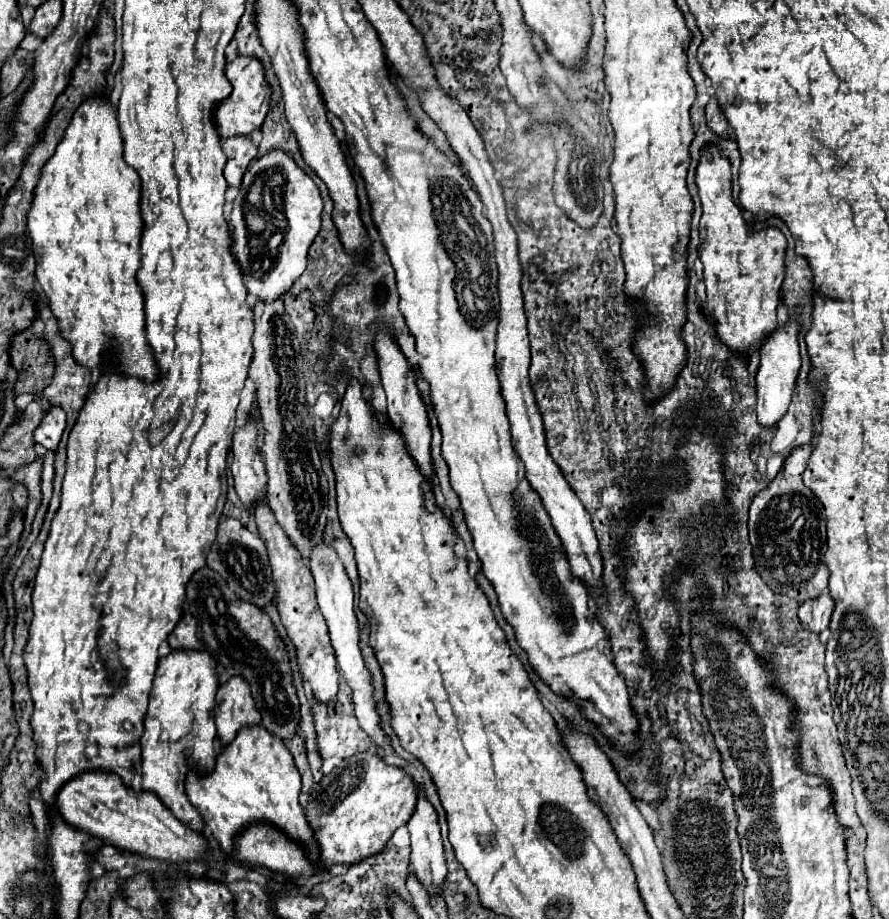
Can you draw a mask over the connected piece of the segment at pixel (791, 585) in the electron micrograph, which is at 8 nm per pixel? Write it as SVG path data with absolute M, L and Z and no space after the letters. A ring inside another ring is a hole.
M811 445L795 447L791 455L785 459L781 473L773 479L773 483L767 489L763 489L755 497L749 509L749 541L753 547L757 573L761 575L765 585L773 593L787 595L797 603L805 601L797 611L803 629L811 633L823 633L833 613L831 597L823 595L829 583L829 571L823 563L823 553L827 551L827 535L825 535L827 517L823 505L801 481L803 471L807 469L809 455Z

